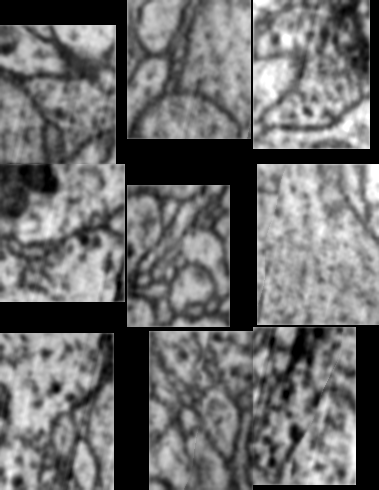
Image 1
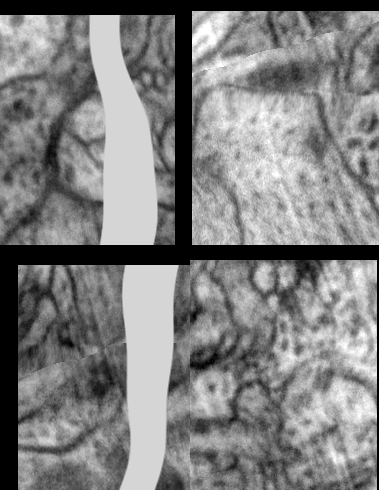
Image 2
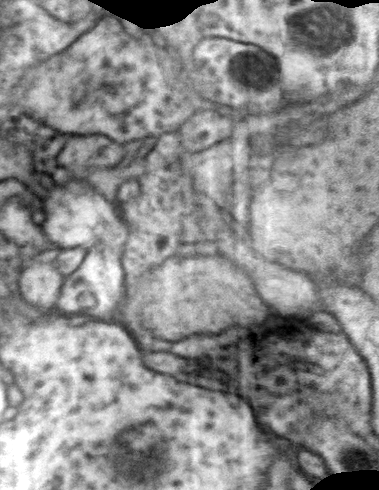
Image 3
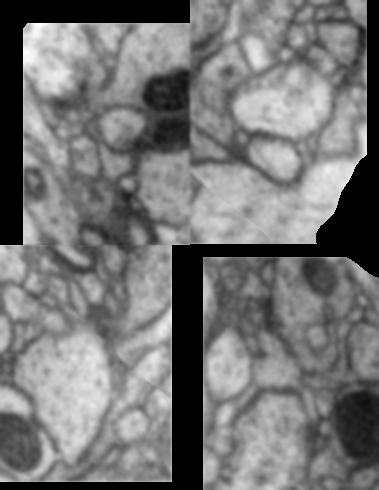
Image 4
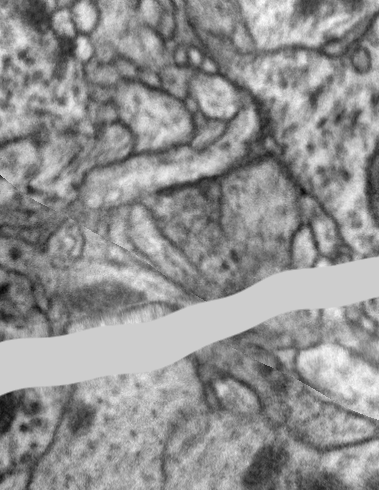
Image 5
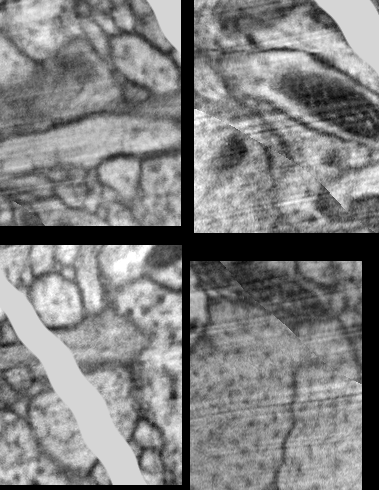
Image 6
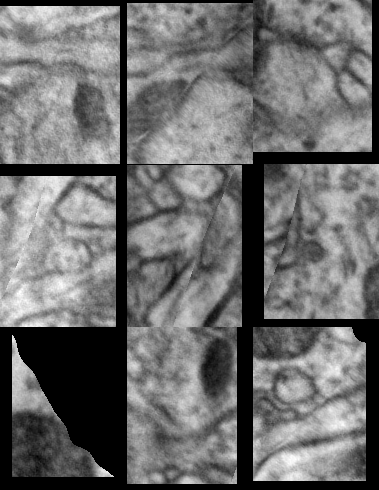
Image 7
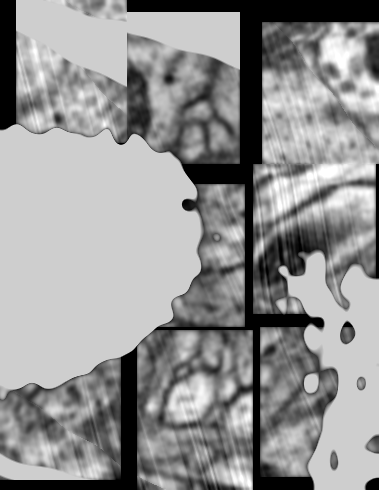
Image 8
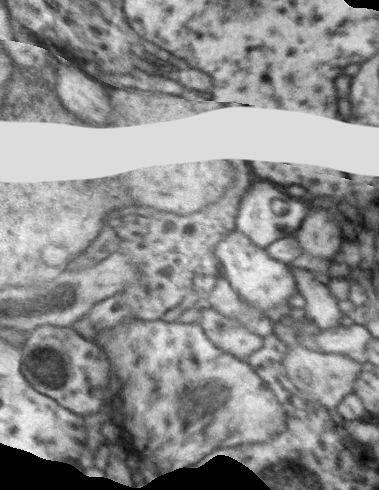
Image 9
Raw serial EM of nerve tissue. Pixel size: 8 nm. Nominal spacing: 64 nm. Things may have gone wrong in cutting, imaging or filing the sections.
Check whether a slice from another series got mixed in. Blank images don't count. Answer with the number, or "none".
4

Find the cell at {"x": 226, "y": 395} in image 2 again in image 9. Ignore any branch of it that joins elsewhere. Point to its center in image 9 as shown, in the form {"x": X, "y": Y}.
{"x": 258, "y": 277}

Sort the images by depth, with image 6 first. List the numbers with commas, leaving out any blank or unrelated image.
6, 8, 7, 5, 2, 1, 3, 9

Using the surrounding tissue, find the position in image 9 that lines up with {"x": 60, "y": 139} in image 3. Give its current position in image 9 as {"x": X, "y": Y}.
{"x": 252, "y": 360}

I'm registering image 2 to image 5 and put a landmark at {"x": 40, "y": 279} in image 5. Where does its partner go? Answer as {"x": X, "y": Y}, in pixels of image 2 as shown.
{"x": 344, "y": 43}

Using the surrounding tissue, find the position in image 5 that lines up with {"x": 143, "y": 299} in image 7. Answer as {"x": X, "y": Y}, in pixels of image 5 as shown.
{"x": 94, "y": 157}

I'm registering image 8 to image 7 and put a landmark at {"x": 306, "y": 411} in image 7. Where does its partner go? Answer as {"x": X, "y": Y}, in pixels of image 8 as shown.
{"x": 290, "y": 172}

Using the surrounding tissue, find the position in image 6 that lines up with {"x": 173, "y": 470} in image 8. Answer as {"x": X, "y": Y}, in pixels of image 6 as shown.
{"x": 44, "y": 386}

